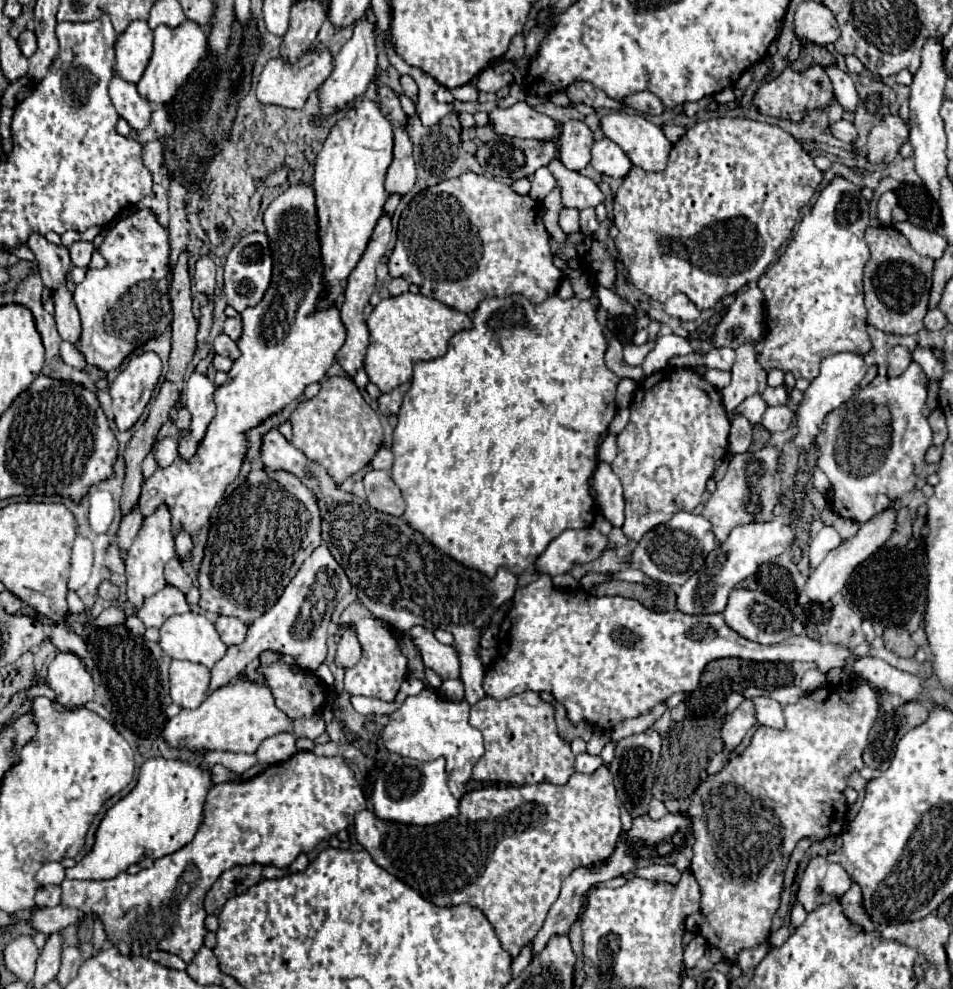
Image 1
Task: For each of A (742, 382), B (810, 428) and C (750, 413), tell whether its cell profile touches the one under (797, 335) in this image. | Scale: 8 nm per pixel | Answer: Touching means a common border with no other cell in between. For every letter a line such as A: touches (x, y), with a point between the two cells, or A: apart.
A: touches (758, 358)
B: touches (831, 355)
C: apart

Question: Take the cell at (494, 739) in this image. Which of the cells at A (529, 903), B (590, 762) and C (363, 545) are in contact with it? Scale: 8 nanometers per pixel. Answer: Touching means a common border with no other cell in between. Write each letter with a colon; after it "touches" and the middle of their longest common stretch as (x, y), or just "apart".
A: touches (531, 783)
B: touches (573, 764)
C: touches (478, 700)

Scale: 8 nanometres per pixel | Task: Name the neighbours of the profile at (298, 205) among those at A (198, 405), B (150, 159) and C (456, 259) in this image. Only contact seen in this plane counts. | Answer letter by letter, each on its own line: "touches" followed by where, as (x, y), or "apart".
A: touches (205, 431)
B: apart
C: apart

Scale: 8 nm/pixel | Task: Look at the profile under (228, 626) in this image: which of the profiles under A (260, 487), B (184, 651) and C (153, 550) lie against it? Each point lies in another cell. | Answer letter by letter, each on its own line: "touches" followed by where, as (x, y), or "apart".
A: touches (234, 616)
B: touches (219, 635)
C: apart

